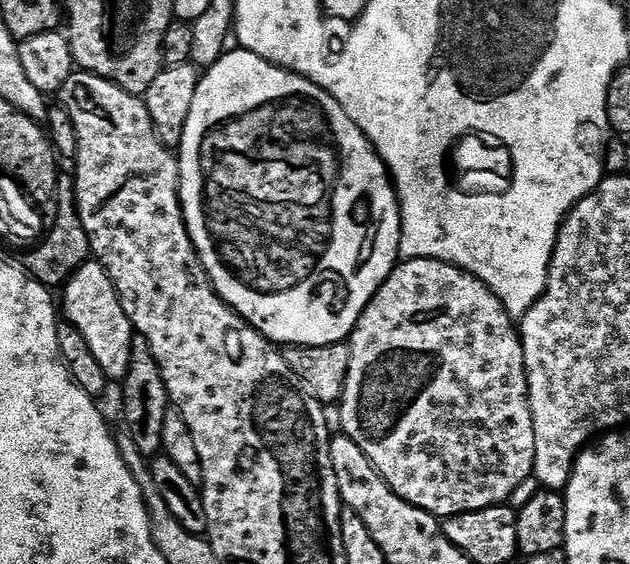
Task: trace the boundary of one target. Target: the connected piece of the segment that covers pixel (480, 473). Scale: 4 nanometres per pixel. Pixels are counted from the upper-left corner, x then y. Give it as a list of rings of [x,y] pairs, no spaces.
[[[410,257],[399,262],[393,273],[386,278],[384,285],[372,297],[372,301],[358,318],[348,340],[352,361],[348,365],[348,381],[344,385],[344,393],[340,400],[342,407],[341,430],[368,457],[378,476],[394,490],[400,498],[408,501],[408,505],[416,505],[416,509],[424,509],[429,515],[438,516],[444,521],[453,515],[479,511],[505,504],[509,500],[512,489],[520,485],[520,481],[531,478],[536,461],[536,431],[532,429],[532,411],[528,401],[528,381],[524,365],[524,349],[519,328],[515,320],[500,305],[500,297],[484,285],[474,275],[462,271],[451,263],[441,263],[435,259]]]

